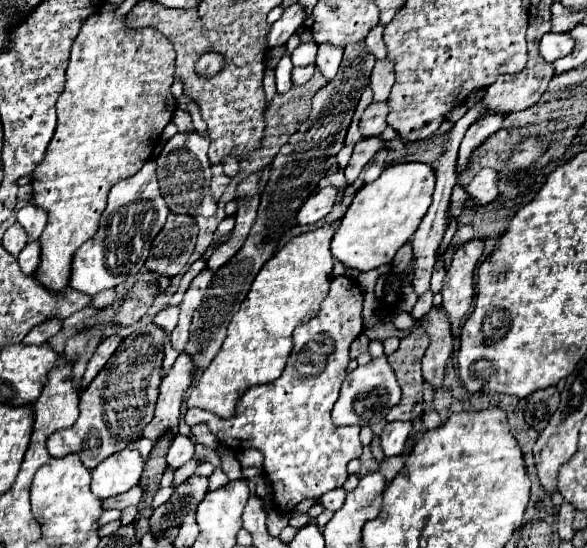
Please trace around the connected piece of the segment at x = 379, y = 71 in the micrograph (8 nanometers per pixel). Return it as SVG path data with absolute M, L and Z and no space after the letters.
M388 58L376 62L376 66L372 70L372 80L370 80L374 100L376 102L386 102L388 96L390 96L392 84L394 84L394 64L388 62Z

